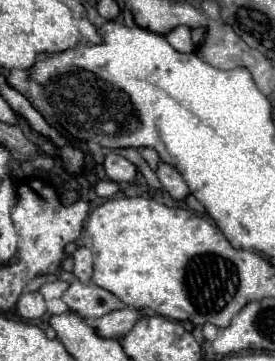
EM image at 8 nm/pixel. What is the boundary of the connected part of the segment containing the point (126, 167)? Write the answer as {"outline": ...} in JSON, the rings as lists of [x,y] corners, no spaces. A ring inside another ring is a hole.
{"outline":[[[118,154],[106,156],[104,170],[106,170],[108,178],[114,182],[134,182],[136,180],[136,166]]]}

